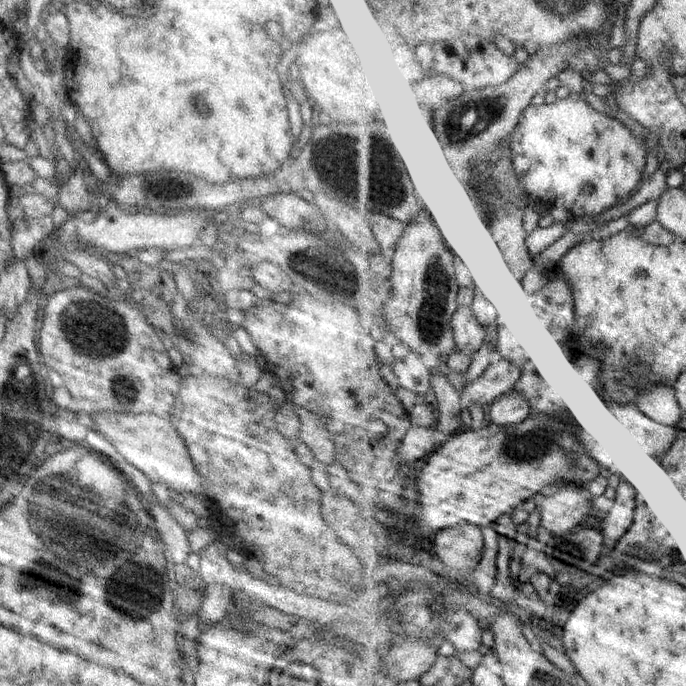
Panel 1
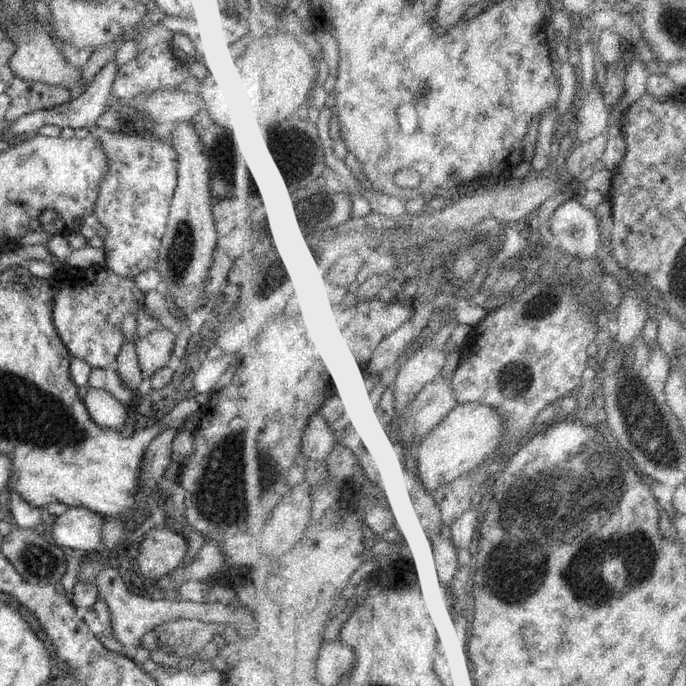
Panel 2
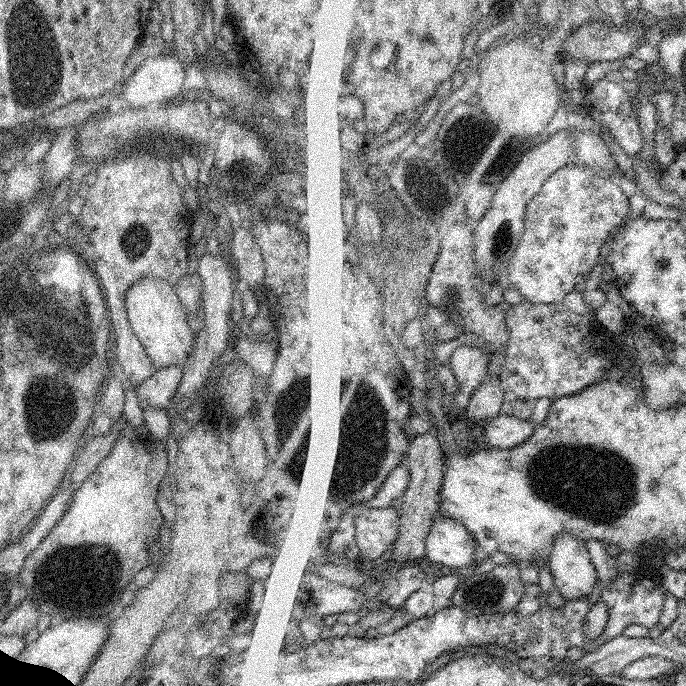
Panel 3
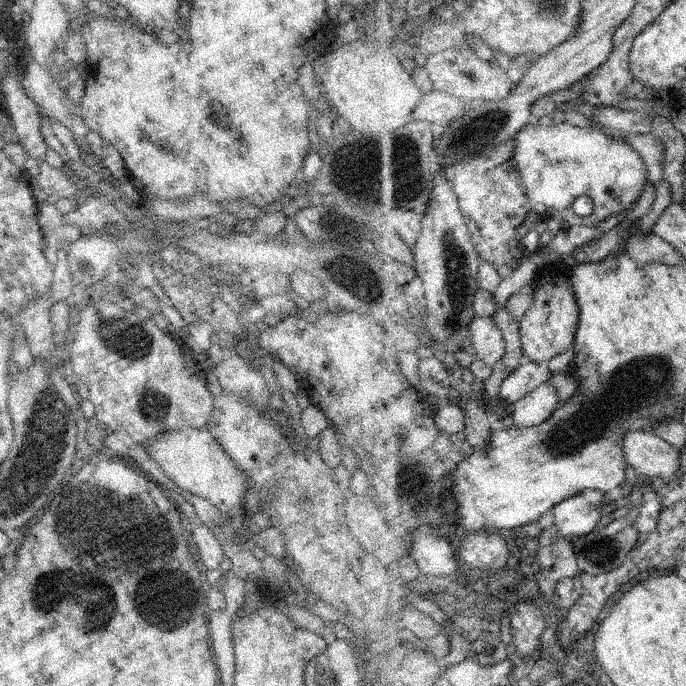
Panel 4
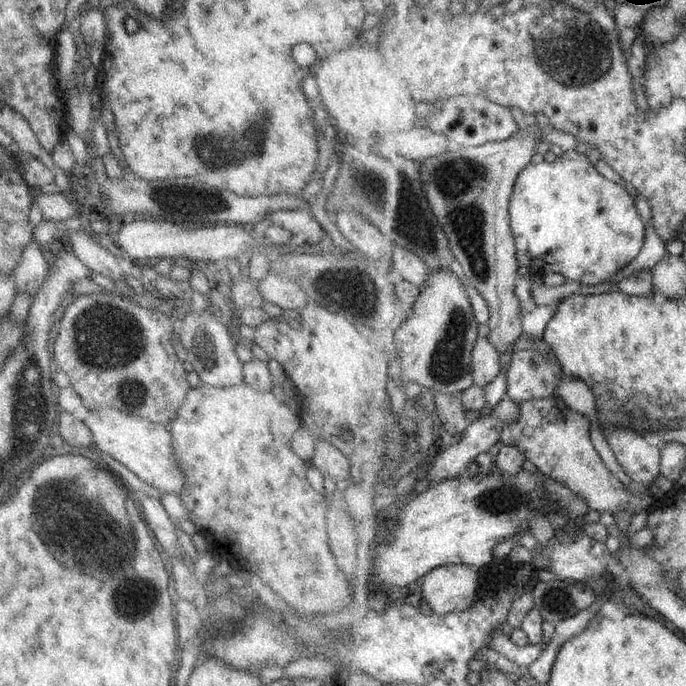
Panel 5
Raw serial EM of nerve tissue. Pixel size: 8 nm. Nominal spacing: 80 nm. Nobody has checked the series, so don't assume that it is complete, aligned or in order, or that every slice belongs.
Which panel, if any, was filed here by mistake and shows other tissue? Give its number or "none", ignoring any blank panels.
none

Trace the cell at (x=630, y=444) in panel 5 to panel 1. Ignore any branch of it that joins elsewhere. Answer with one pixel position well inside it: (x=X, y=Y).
(x=661, y=404)

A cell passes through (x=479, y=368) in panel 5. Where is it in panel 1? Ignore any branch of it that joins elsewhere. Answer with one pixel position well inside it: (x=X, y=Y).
(x=470, y=336)

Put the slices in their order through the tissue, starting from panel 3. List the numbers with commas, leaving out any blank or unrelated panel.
3, 2, 4, 1, 5

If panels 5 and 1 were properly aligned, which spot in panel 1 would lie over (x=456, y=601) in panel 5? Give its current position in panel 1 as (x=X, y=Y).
(x=468, y=560)

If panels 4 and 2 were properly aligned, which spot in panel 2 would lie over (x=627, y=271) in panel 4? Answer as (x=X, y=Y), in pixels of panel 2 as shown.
(x=5, y=284)

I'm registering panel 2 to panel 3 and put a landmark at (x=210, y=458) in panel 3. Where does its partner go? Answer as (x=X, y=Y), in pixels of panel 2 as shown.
(x=326, y=553)

